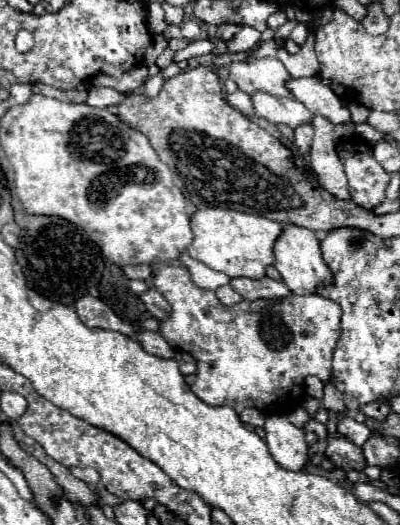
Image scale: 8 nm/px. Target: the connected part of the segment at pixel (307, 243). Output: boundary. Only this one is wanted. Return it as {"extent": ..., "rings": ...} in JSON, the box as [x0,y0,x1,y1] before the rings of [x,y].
{"extent":[273,225,331,295],"rings":[[[285,225],[279,239],[275,241],[273,253],[275,253],[275,269],[279,271],[283,283],[295,295],[311,295],[315,291],[317,283],[329,283],[331,281],[331,271],[321,257],[319,241],[311,229]]]}

